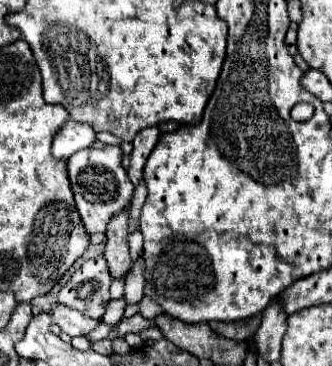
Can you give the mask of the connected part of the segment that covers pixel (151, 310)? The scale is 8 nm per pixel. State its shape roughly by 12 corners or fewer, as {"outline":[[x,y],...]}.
{"outline":[[149,297],[141,301],[145,319],[153,319],[161,313],[161,307]]}

